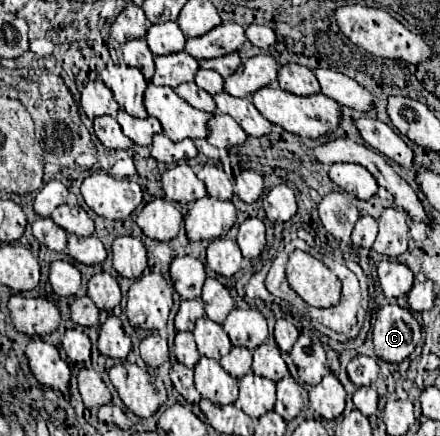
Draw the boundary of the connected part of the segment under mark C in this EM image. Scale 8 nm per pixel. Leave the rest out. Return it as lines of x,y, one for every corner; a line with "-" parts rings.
392,303
376,313
372,335
378,359
400,363
416,349
420,341
420,323
414,319
410,309

